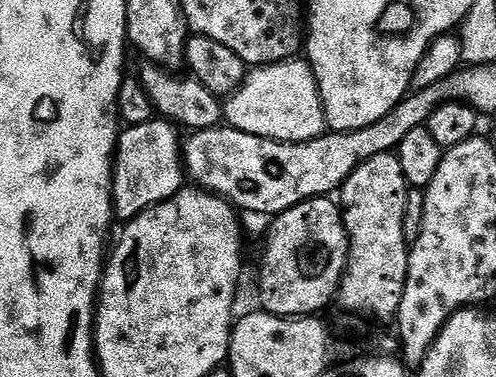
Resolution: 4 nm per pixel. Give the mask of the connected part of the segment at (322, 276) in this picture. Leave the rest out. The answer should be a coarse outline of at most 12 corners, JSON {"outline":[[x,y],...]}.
{"outline":[[316,196],[273,217],[261,311],[297,318],[335,303],[350,239]]}

